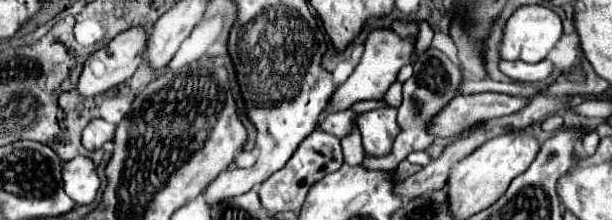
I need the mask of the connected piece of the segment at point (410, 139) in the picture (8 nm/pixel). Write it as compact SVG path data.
M430 46L426 52L420 52L412 66L414 66L414 74L412 74L410 80L404 82L404 100L402 100L402 106L398 108L398 122L402 126L402 132L394 140L394 146L392 146L390 154L386 154L386 156L366 156L362 160L364 168L368 168L368 170L392 172L410 152L426 150L434 140L424 128L426 120L432 118L432 114L436 114L438 110L442 110L456 96L462 70L460 70L458 64L454 64L450 58L446 58L438 48Z

